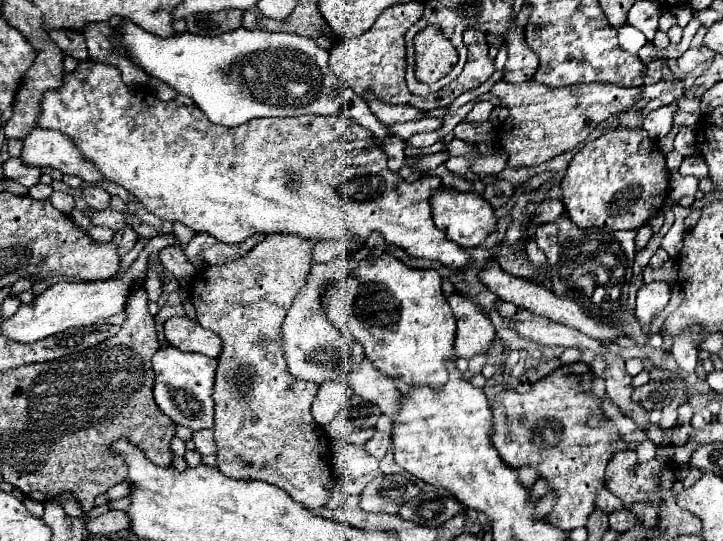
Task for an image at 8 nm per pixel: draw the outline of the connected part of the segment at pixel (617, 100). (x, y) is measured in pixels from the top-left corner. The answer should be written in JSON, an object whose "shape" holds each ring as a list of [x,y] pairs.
{"shape":[[[498,80],[488,94],[496,96],[500,104],[508,108],[508,118],[498,130],[496,138],[500,142],[500,148],[508,154],[506,166],[516,168],[534,166],[576,148],[586,140],[590,130],[594,130],[610,114],[626,112],[640,98],[640,88],[622,88],[600,82],[548,88],[536,80],[520,84]]]}

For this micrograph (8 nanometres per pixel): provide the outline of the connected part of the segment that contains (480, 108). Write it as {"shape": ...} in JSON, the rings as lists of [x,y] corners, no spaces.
{"shape":[[[478,102],[474,104],[472,112],[468,112],[468,116],[464,118],[464,122],[470,122],[470,124],[482,124],[490,118],[490,112],[492,112],[494,104],[492,102]]]}

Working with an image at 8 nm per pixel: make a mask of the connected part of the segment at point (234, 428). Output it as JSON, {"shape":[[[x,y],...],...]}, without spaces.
{"shape":[[[292,234],[264,236],[264,240],[240,260],[232,264],[220,264],[220,268],[200,270],[190,288],[192,304],[196,308],[198,322],[220,336],[222,352],[216,368],[214,382],[214,440],[218,446],[216,460],[218,470],[228,478],[262,480],[286,490],[296,502],[308,510],[320,510],[332,496],[332,462],[330,440],[324,430],[312,420],[310,406],[316,396],[318,384],[308,380],[296,380],[286,368],[282,356],[282,320],[292,306],[294,296],[304,286],[312,268],[314,240],[300,240]]]}

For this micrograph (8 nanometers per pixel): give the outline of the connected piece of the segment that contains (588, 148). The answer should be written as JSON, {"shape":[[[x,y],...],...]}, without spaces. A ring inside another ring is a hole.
{"shape":[[[618,128],[584,144],[568,164],[560,190],[566,214],[578,228],[638,230],[666,204],[668,182],[664,154],[648,132],[644,128]]]}

